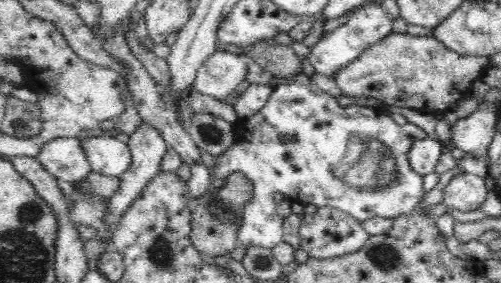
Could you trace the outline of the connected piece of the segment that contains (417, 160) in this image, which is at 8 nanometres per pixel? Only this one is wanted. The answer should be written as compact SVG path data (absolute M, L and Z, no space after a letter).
M432 138L416 140L416 144L412 144L408 152L412 170L418 172L422 178L428 174L434 174L444 150L448 150L448 144L444 144L442 140L432 140Z

